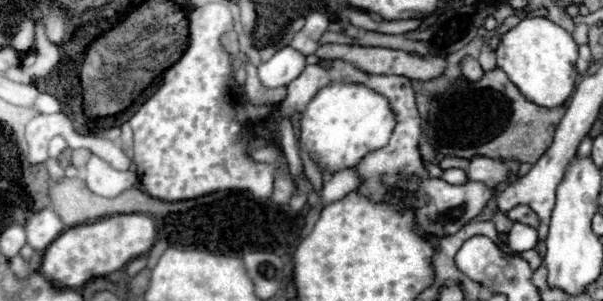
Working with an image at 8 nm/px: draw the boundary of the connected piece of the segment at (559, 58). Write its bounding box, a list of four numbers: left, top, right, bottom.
[497,16,577,108]

